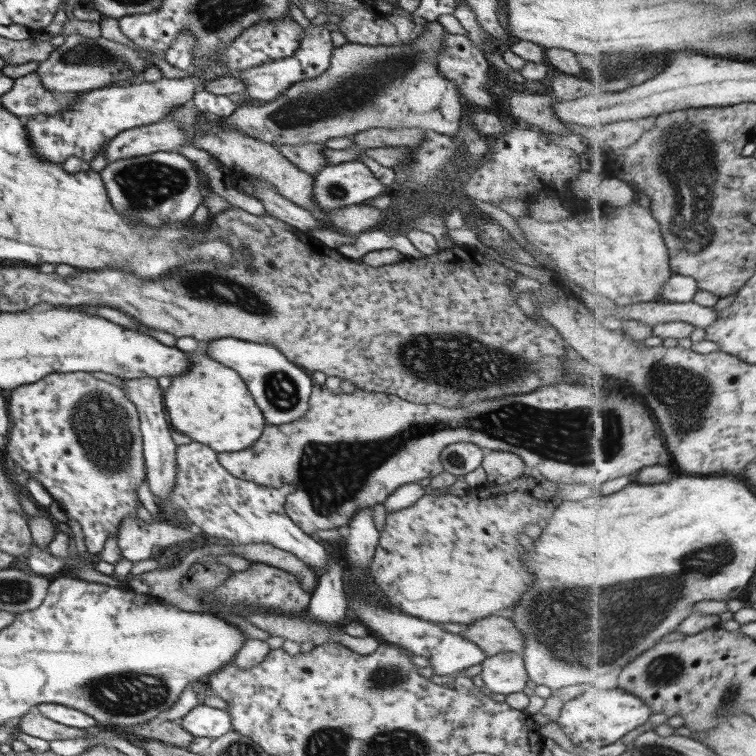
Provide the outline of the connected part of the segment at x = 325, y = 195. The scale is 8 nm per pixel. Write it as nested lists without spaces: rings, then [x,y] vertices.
[[[357,159],[328,165],[314,178],[313,199],[323,211],[368,203],[385,190],[382,182]]]

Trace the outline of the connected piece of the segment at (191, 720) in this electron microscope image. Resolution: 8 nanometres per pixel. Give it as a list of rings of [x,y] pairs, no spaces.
[[[197,705],[181,724],[193,737],[216,739],[233,730],[233,724],[224,710],[212,706]]]

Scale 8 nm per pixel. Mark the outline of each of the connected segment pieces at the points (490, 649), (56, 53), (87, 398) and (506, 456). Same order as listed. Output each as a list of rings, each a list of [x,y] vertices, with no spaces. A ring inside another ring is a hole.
[[[505,614],[481,618],[459,635],[478,645],[487,657],[504,651],[522,654],[524,650],[523,634]]]
[[[70,34],[65,36],[64,43],[56,47],[49,57],[44,59],[38,65],[34,73],[38,73],[42,81],[42,88],[46,92],[54,94],[80,94],[86,91],[99,90],[110,87],[119,80],[133,78],[134,76],[142,76],[145,68],[149,65],[148,59],[140,57],[139,52],[134,51],[130,46],[108,40],[104,37],[88,38],[82,34]]]
[[[82,370],[80,372],[51,372],[38,380],[38,382],[18,386],[11,391],[8,412],[12,425],[8,436],[8,445],[6,445],[3,451],[8,458],[18,464],[18,469],[28,472],[32,480],[40,482],[46,488],[49,492],[48,494],[52,496],[52,500],[60,504],[61,510],[64,511],[68,519],[74,518],[80,524],[82,532],[84,532],[84,542],[88,552],[98,558],[104,548],[104,544],[106,544],[106,540],[112,534],[117,536],[117,530],[121,522],[126,517],[138,517],[138,502],[140,501],[136,491],[140,484],[146,480],[146,466],[143,456],[142,432],[139,427],[139,414],[136,407],[128,400],[123,389],[112,385],[112,383],[97,379],[90,372],[82,372]]]
[[[486,451],[481,464],[488,482],[504,484],[521,477],[527,469],[520,456],[507,451]]]

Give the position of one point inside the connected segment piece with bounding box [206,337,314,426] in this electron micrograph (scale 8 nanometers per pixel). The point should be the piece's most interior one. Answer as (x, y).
(281, 389)

